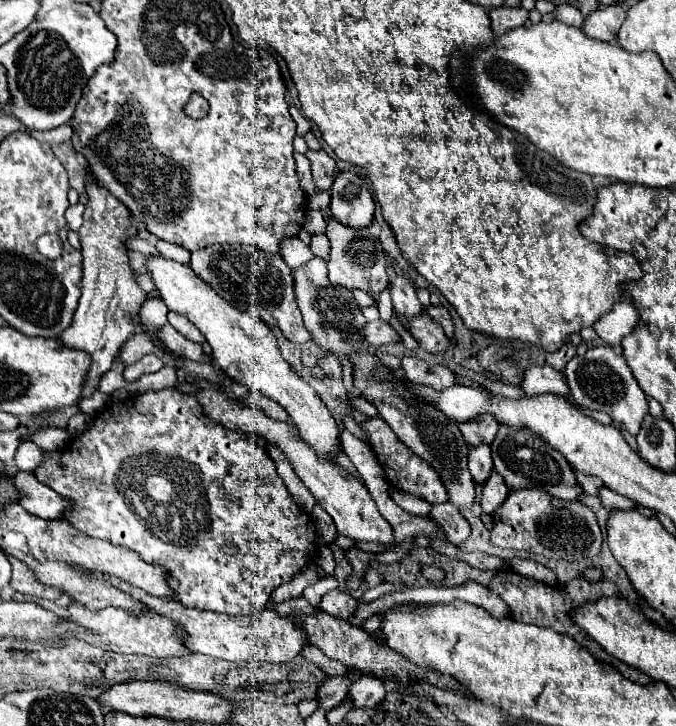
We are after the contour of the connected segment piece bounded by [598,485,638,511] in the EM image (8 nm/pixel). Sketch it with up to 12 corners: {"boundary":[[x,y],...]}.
{"boundary":[[600,487],[598,497],[606,509],[632,509],[636,501]]}

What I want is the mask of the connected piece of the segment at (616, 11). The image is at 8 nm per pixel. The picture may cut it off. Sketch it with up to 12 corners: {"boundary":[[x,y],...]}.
{"boundary":[[598,7],[586,21],[592,39],[614,41],[626,19],[622,7]]}

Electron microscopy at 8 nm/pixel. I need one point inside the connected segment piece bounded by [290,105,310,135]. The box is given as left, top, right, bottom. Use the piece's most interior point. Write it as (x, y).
(303, 122)

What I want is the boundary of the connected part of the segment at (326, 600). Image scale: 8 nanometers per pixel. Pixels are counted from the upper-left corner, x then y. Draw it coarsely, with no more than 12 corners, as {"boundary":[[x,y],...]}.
{"boundary":[[336,589],[318,607],[328,615],[348,619],[358,601]]}

